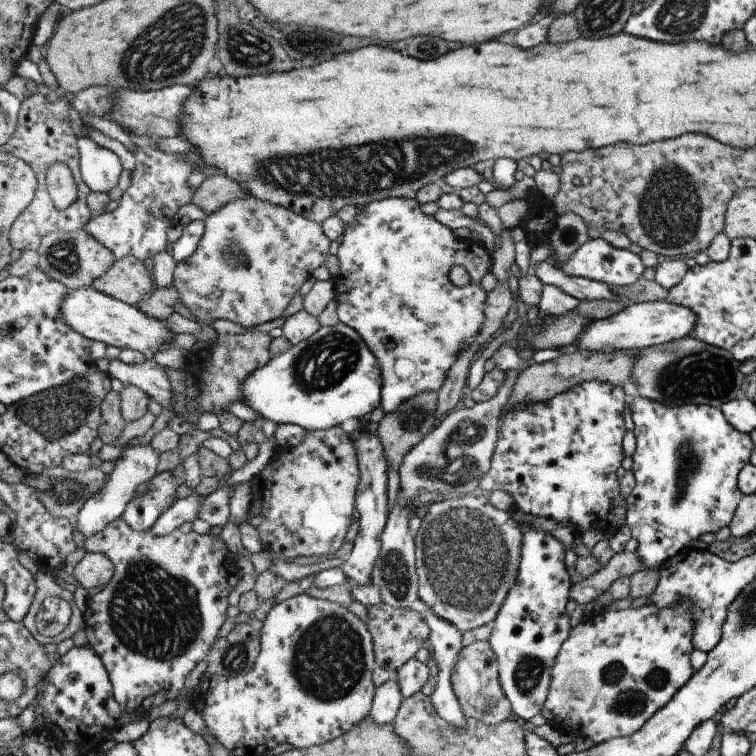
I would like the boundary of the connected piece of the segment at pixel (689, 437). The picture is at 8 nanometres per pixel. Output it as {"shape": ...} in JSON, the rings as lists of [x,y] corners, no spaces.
{"shape":[[[637,395],[633,397],[630,402],[630,412],[633,421],[632,433],[636,440],[635,450],[630,456],[632,458],[630,471],[634,476],[634,485],[625,498],[626,511],[624,524],[630,528],[632,538],[635,538],[637,541],[635,552],[637,553],[639,560],[643,563],[642,568],[657,569],[662,562],[675,556],[681,549],[687,548],[689,542],[697,540],[700,534],[703,534],[704,532],[715,533],[717,530],[721,530],[723,526],[728,526],[732,519],[735,507],[743,495],[737,488],[736,476],[741,468],[749,463],[753,444],[751,443],[748,434],[740,433],[726,421],[726,418],[721,414],[720,409],[709,405],[687,403],[686,405],[679,406],[665,406],[663,403]]]}

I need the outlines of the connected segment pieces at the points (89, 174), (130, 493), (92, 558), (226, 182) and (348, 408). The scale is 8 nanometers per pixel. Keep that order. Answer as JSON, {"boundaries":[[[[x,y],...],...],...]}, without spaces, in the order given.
{"boundaries":[[[[89,136],[78,140],[78,147],[82,175],[90,189],[107,193],[117,187],[119,176],[123,174],[124,169],[120,156]]],[[[151,444],[127,445],[123,454],[114,463],[114,469],[107,475],[105,486],[94,494],[78,514],[74,522],[75,527],[85,539],[90,539],[94,534],[107,528],[116,518],[122,516],[129,503],[136,497],[140,487],[149,483],[157,475],[160,453]]],[[[88,552],[75,567],[74,577],[85,589],[106,587],[114,577],[114,562],[103,553]]],[[[221,172],[207,177],[196,188],[192,202],[201,208],[205,214],[213,214],[230,202],[246,197],[243,187],[234,179]]],[[[341,322],[322,326],[307,340],[273,357],[265,366],[251,373],[243,385],[244,404],[262,416],[262,420],[297,424],[307,431],[333,429],[351,418],[367,418],[382,404],[382,392],[382,367],[378,358],[358,330]]]]}

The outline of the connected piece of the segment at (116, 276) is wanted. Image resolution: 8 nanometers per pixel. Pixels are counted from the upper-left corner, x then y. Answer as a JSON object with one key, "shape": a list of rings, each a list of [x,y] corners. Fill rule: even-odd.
{"shape":[[[126,256],[115,264],[93,286],[98,291],[136,306],[155,289],[153,272],[137,257]]]}

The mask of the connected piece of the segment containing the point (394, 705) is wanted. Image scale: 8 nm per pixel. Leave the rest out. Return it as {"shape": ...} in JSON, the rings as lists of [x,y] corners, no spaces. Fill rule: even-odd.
{"shape":[[[394,673],[389,681],[383,686],[376,688],[377,693],[374,698],[370,716],[380,725],[388,725],[394,722],[399,714],[402,702],[405,700],[401,687],[396,680]]]}

